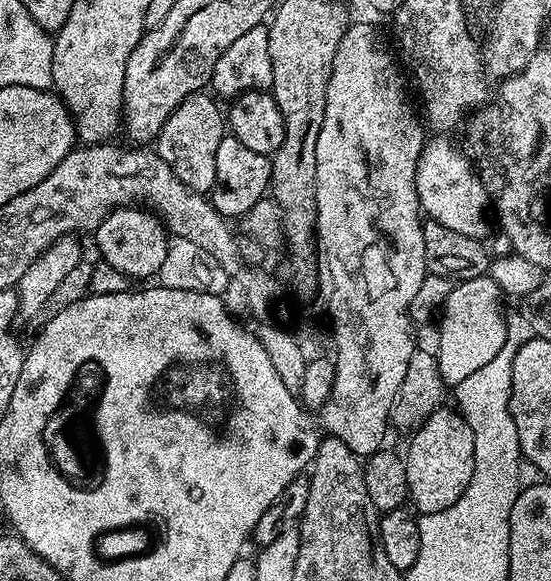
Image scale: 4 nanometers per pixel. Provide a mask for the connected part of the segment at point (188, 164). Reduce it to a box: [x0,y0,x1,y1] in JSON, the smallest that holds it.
[156,91,228,195]

